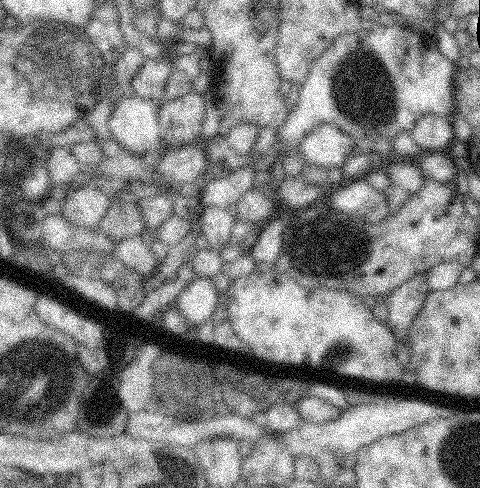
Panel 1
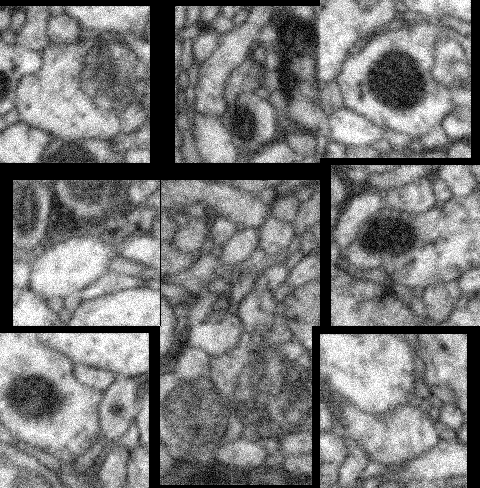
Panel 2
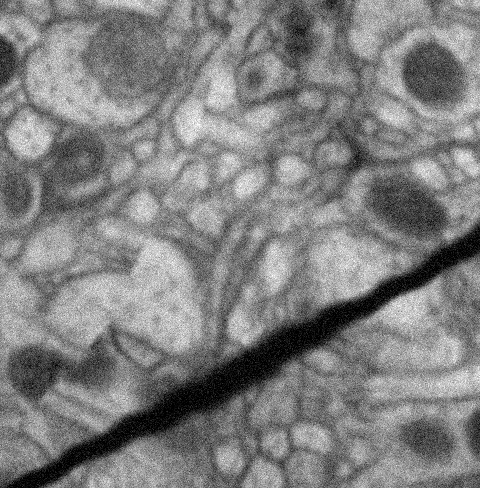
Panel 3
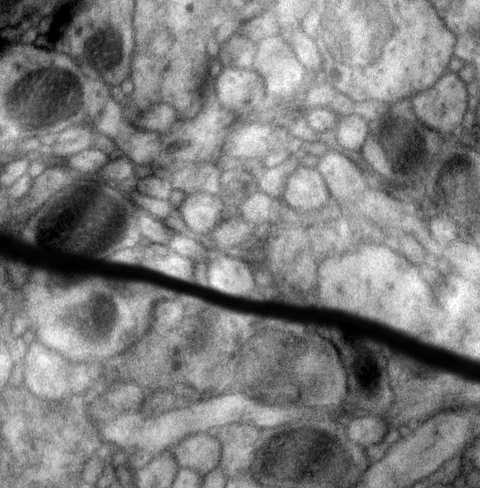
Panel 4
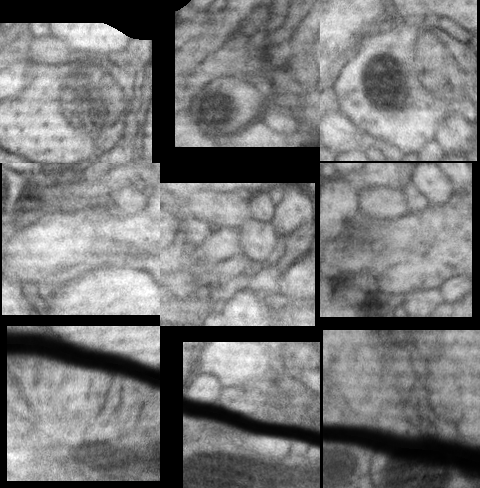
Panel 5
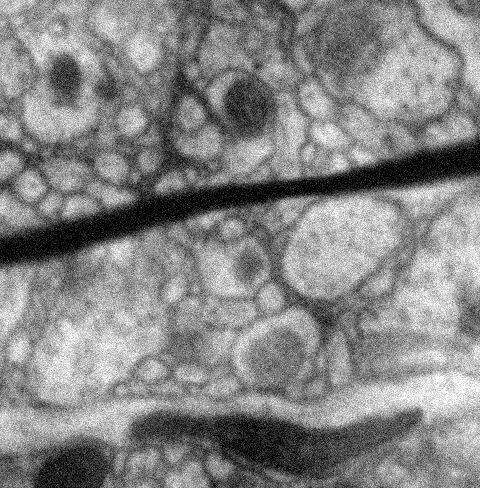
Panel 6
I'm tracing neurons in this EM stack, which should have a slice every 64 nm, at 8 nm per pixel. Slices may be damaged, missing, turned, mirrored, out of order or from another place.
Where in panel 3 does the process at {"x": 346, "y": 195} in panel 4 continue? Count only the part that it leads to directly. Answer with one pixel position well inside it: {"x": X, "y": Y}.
{"x": 142, "y": 207}

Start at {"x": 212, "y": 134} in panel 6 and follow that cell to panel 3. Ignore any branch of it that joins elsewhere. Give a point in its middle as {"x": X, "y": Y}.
{"x": 272, "y": 114}

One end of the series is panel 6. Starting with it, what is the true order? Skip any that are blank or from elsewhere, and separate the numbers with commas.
6, 5, 2, 3, 1, 4

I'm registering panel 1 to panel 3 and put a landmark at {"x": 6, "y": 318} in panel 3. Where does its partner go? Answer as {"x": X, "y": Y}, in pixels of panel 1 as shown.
{"x": 7, "y": 309}

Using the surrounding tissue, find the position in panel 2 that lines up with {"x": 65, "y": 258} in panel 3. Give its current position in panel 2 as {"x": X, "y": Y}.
{"x": 78, "y": 281}

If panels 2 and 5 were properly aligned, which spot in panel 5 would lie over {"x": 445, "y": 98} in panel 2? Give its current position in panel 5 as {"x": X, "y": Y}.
{"x": 439, "y": 107}

